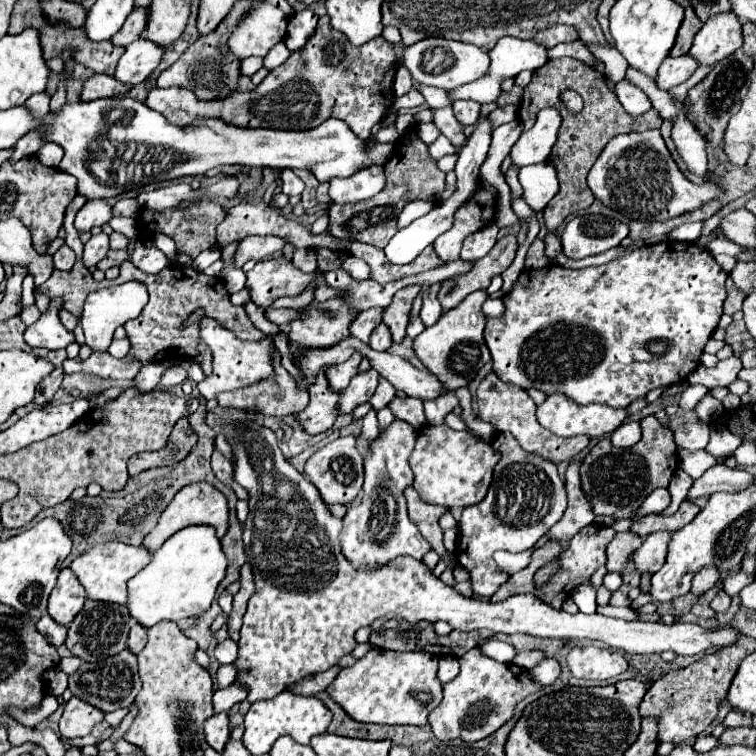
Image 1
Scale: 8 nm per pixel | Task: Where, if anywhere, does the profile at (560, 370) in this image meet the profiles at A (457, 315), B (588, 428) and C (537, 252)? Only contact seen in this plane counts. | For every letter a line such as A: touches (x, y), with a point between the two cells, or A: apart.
A: touches (484, 339)
B: touches (585, 404)
C: touches (538, 268)

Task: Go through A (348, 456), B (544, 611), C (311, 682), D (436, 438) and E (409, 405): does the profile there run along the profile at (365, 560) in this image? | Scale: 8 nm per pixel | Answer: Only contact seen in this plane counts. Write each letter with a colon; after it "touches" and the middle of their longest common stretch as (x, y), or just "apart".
A: touches (363, 475)
B: touches (368, 569)
C: apart
D: touches (409, 456)
E: touches (407, 422)

